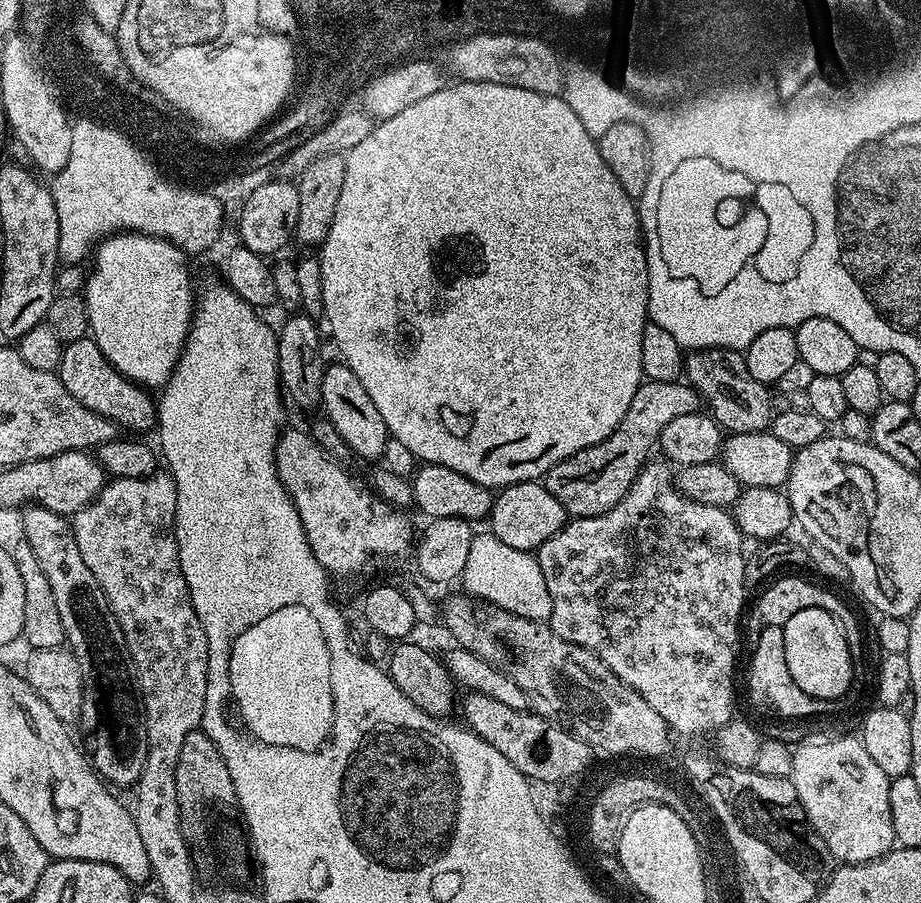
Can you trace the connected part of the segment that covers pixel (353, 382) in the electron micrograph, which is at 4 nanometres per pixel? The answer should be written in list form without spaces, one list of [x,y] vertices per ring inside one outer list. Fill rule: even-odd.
[[[329,363],[325,367],[319,407],[324,408],[323,415],[334,424],[353,457],[361,456],[364,460],[372,460],[371,462],[379,461],[383,457],[384,447],[390,439],[388,427],[386,422],[382,422],[382,414],[378,414],[374,402],[370,399],[370,394],[366,394],[362,382],[358,382],[358,374],[354,374],[354,370],[350,370],[348,364]]]

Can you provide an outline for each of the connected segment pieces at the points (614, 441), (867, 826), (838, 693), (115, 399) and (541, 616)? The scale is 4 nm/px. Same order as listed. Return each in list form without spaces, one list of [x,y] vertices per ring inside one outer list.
[[[648,380],[641,383],[638,394],[634,394],[630,402],[630,410],[622,414],[622,422],[614,426],[614,430],[594,446],[586,446],[586,450],[578,450],[578,454],[570,454],[562,462],[558,462],[542,478],[542,483],[558,502],[567,510],[569,517],[597,516],[606,514],[613,505],[627,494],[636,476],[645,464],[648,456],[657,447],[660,432],[666,422],[674,422],[674,418],[682,418],[682,414],[694,414],[701,411],[700,393],[692,389],[687,382],[654,382]]]
[[[840,736],[837,740],[820,740],[817,744],[812,743],[801,742],[792,748],[792,774],[790,777],[794,790],[804,807],[804,812],[808,815],[808,823],[812,825],[813,830],[822,838],[822,842],[828,848],[833,861],[839,862],[841,865],[865,864],[871,860],[882,858],[887,852],[891,852],[896,844],[894,825],[890,823],[890,786],[892,785],[890,777],[875,764],[874,758],[870,758],[870,754],[866,754],[866,746],[863,739],[856,737],[855,740],[852,736]]]
[[[807,608],[798,610],[790,622],[783,626],[784,637],[786,638],[786,666],[790,666],[790,674],[794,677],[794,682],[798,682],[801,690],[806,690],[819,700],[840,700],[848,692],[848,687],[852,684],[852,655],[853,649],[850,647],[849,637],[840,628],[840,624],[826,610],[821,608]]]
[[[91,338],[74,340],[65,343],[62,362],[58,369],[62,386],[86,406],[86,410],[94,410],[94,414],[102,414],[102,418],[113,420],[121,429],[133,428],[133,433],[144,434],[157,427],[158,404],[149,389],[127,380],[122,373],[114,370],[110,362],[98,350],[98,346]]]
[[[491,534],[473,535],[470,555],[466,557],[463,584],[463,591],[467,595],[476,596],[488,604],[496,604],[502,610],[510,610],[519,616],[529,616],[531,620],[547,621],[551,617],[550,590],[546,590],[546,578],[542,578],[542,570],[535,555],[514,550],[514,546],[498,542],[498,538]]]

